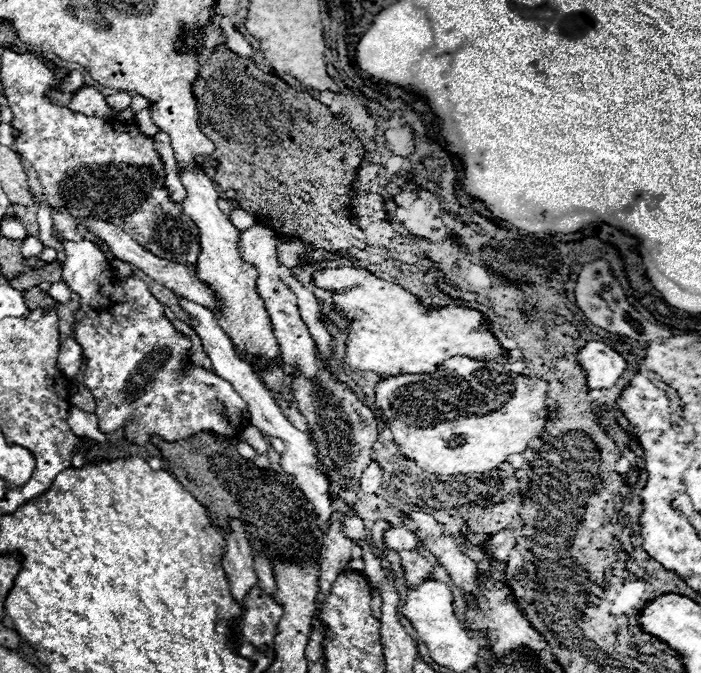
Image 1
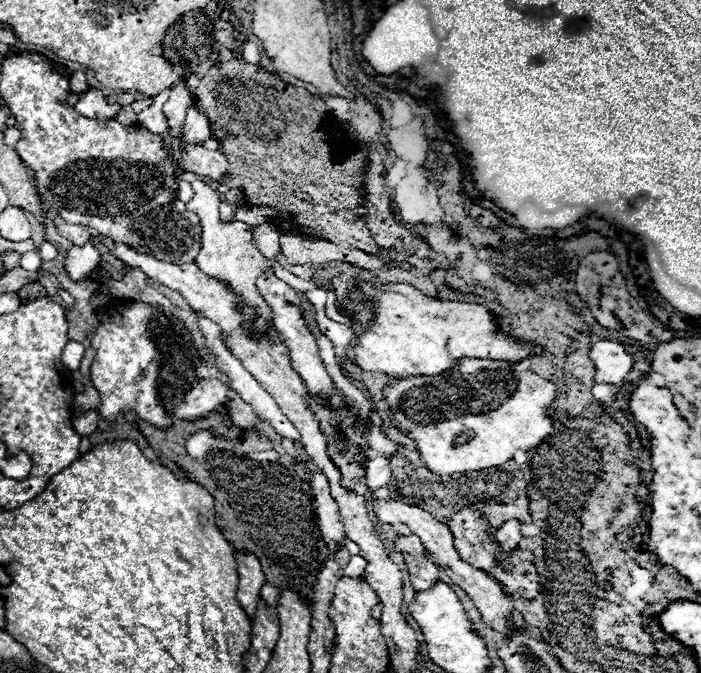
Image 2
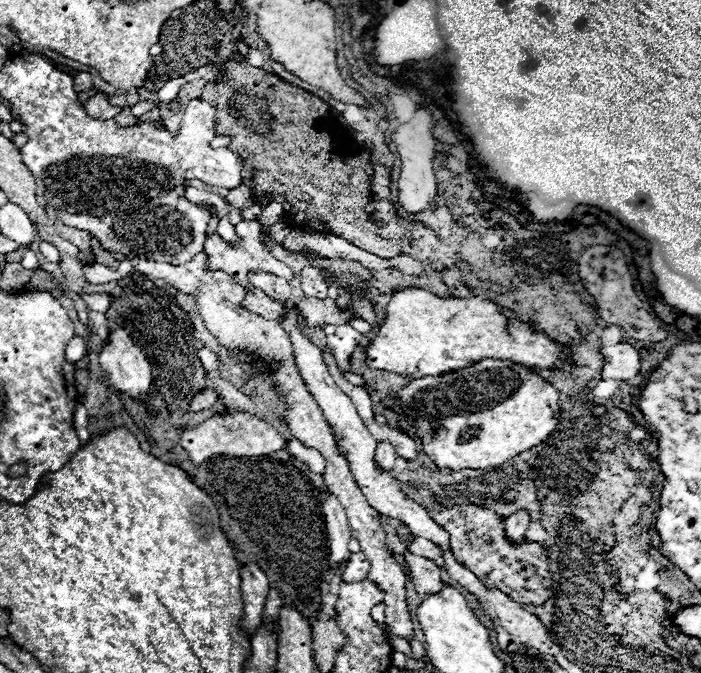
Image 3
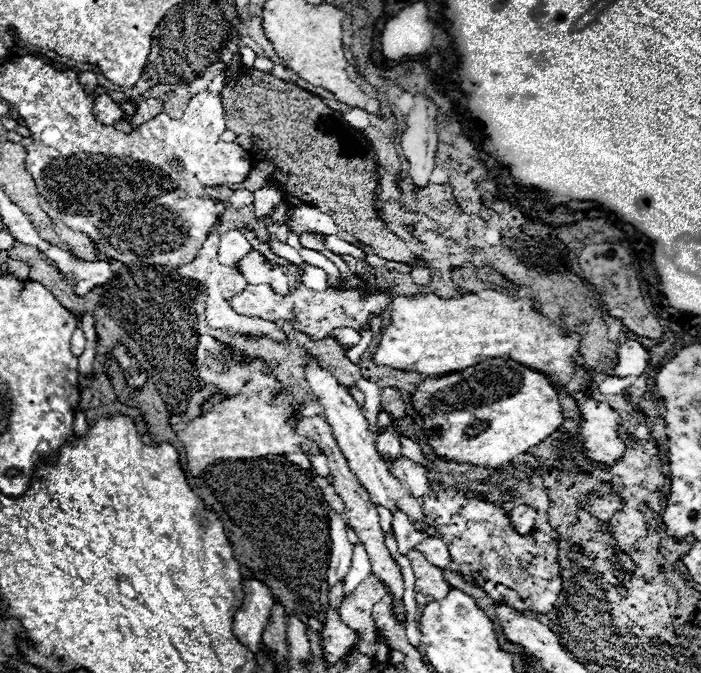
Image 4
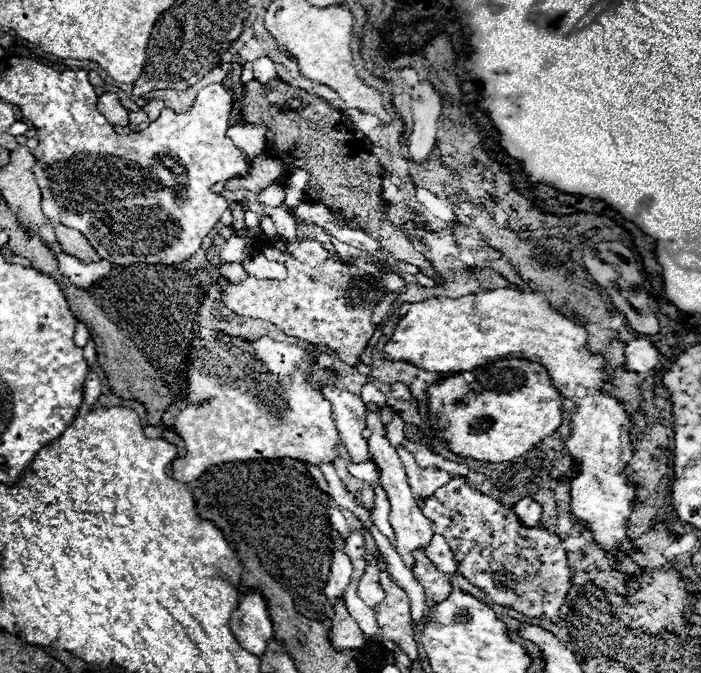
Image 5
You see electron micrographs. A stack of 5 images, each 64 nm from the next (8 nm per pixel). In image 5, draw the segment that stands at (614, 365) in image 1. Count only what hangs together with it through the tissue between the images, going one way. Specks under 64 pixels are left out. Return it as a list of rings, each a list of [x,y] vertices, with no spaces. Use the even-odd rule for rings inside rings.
[[[630,340],[624,348],[624,370],[630,372],[638,372],[644,374],[648,370],[652,370],[658,360],[660,360],[660,352],[648,342],[648,340]]]

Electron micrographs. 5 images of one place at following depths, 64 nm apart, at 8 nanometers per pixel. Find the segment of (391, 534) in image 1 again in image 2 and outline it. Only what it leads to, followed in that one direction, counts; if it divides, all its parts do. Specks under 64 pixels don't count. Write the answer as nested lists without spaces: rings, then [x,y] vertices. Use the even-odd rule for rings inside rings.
[[[398,534],[398,536],[394,538],[394,546],[396,546],[400,552],[410,552],[410,554],[426,554],[426,550],[424,550],[424,546],[422,546],[420,538],[418,538],[418,536],[414,536],[414,534],[408,534],[408,536]]]

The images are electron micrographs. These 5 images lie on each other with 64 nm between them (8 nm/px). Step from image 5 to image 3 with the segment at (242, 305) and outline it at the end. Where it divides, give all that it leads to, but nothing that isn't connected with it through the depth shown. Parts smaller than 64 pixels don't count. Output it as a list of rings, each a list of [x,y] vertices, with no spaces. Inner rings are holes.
[[[254,290],[254,294],[246,294],[246,300],[244,300],[244,308],[250,310],[250,312],[256,312],[258,316],[264,316],[268,320],[278,320],[280,318],[280,304],[274,302],[272,298],[268,298],[262,290]],[[300,298],[296,302],[296,308],[300,310],[300,314],[304,316],[308,326],[324,326],[324,324],[344,324],[346,320],[350,320],[352,316],[356,316],[354,312],[340,312],[336,302],[330,298],[318,300],[318,298]]]

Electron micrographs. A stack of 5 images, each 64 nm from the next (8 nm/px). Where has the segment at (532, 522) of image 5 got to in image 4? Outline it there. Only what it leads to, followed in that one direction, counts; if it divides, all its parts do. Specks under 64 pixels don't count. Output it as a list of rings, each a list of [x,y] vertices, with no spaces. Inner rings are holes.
[[[516,506],[510,512],[510,520],[512,520],[512,528],[516,528],[516,532],[520,534],[528,534],[534,526],[534,518],[536,518],[536,510],[532,510],[530,506]]]

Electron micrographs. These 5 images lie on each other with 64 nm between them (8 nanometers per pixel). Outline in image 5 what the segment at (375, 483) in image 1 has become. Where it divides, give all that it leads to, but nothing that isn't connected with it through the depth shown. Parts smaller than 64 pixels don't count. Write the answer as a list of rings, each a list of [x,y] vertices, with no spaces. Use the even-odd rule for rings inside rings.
[[[394,416],[394,420],[386,426],[386,438],[392,444],[392,448],[398,448],[404,440],[404,420]]]

